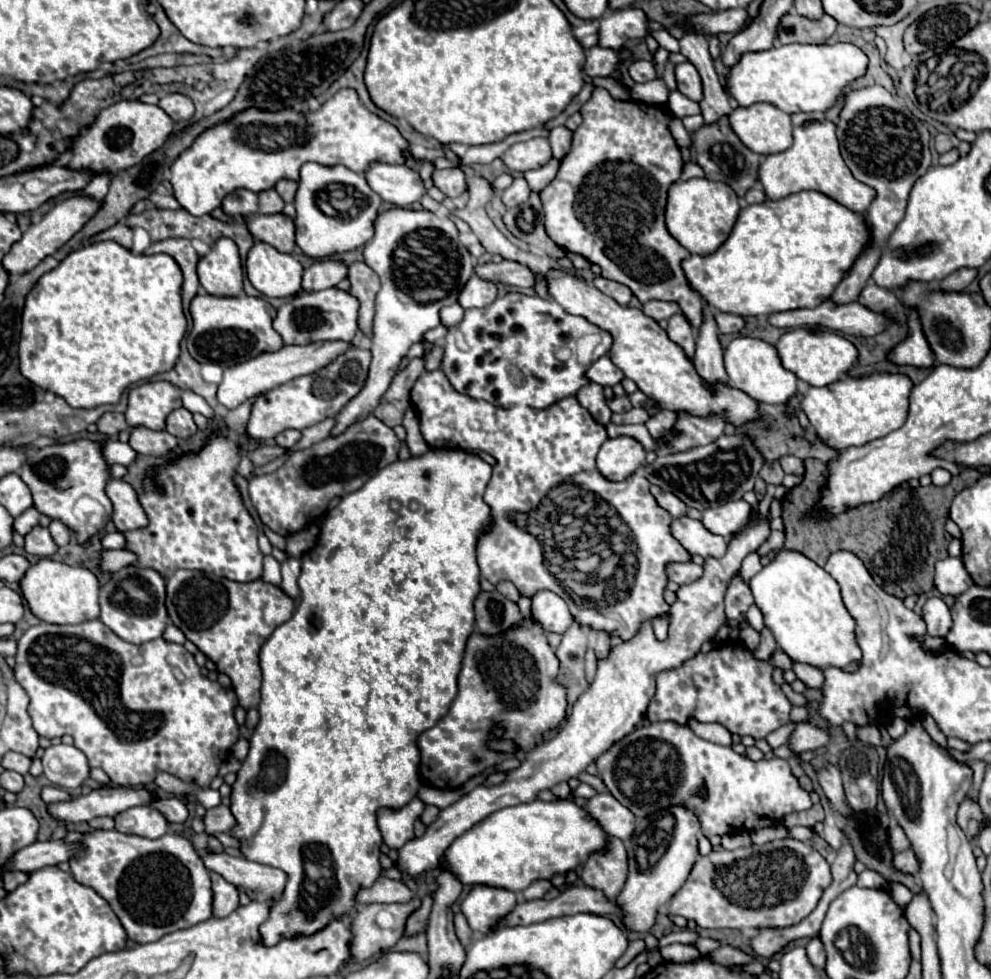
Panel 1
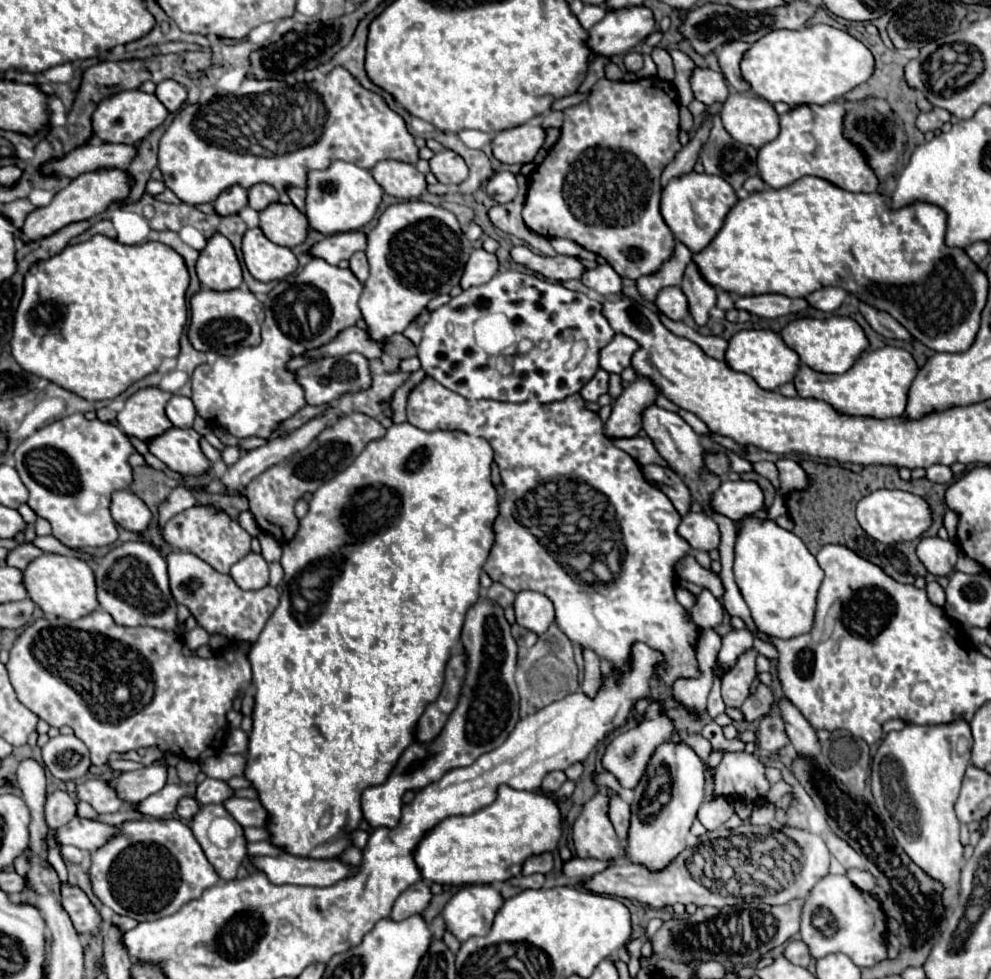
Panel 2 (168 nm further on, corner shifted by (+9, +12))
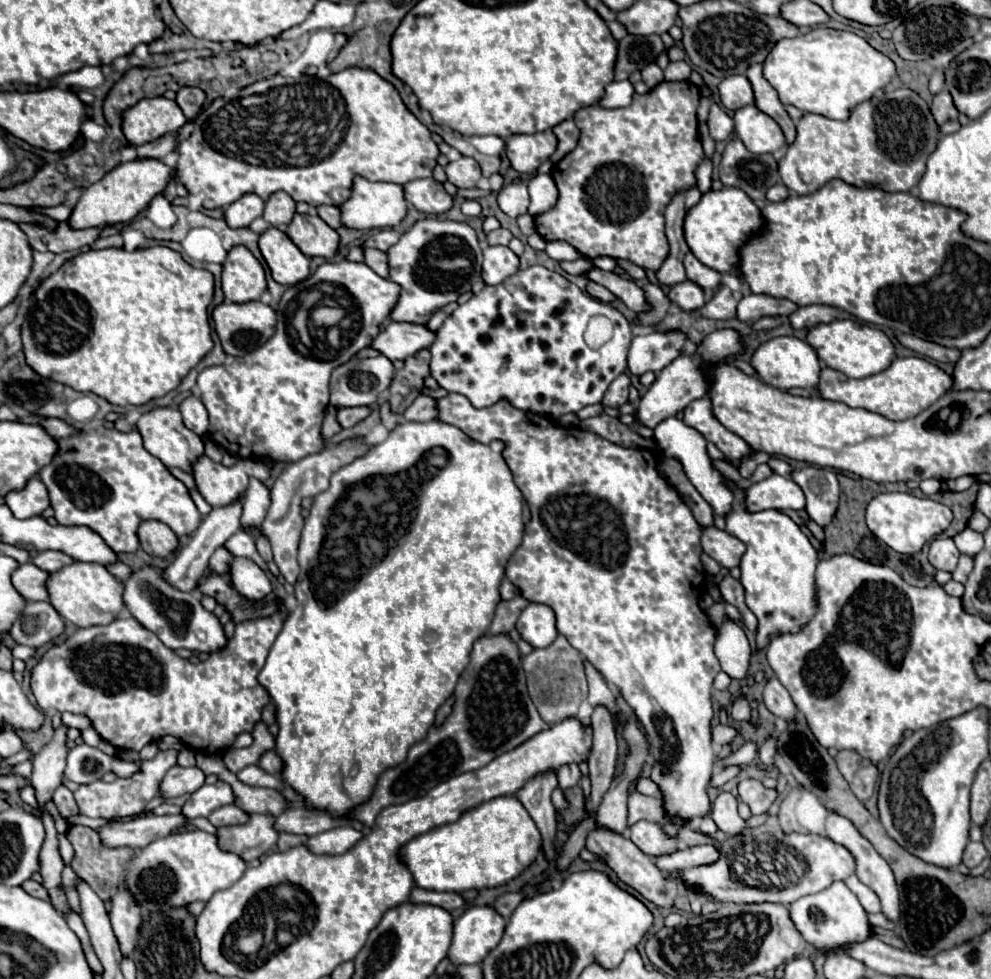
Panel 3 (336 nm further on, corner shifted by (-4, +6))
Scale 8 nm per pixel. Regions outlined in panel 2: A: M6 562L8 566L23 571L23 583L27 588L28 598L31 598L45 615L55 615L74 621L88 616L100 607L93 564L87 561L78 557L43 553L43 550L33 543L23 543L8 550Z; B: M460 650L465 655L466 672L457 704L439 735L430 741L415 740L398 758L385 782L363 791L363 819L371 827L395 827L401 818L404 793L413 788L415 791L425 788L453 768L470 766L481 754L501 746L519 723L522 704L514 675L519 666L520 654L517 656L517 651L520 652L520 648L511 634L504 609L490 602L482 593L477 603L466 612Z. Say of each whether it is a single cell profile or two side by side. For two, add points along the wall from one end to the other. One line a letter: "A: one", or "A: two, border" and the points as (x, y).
A: two, border (43, 553), (37, 556), (23, 571)
B: one

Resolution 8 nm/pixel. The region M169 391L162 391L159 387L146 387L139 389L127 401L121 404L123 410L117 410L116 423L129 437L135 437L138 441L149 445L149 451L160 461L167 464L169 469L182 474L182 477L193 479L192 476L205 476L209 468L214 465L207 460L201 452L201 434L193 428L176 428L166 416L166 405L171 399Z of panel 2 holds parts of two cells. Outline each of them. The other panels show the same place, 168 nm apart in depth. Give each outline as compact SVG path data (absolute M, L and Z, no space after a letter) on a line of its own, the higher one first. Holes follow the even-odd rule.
M159 387L139 389L121 404L123 410L117 410L116 423L129 437L150 445L174 427L166 416L166 405L171 395Z
M176 428L161 434L149 445L149 451L169 469L182 474L182 477L205 476L214 465L201 452L201 434L193 428Z

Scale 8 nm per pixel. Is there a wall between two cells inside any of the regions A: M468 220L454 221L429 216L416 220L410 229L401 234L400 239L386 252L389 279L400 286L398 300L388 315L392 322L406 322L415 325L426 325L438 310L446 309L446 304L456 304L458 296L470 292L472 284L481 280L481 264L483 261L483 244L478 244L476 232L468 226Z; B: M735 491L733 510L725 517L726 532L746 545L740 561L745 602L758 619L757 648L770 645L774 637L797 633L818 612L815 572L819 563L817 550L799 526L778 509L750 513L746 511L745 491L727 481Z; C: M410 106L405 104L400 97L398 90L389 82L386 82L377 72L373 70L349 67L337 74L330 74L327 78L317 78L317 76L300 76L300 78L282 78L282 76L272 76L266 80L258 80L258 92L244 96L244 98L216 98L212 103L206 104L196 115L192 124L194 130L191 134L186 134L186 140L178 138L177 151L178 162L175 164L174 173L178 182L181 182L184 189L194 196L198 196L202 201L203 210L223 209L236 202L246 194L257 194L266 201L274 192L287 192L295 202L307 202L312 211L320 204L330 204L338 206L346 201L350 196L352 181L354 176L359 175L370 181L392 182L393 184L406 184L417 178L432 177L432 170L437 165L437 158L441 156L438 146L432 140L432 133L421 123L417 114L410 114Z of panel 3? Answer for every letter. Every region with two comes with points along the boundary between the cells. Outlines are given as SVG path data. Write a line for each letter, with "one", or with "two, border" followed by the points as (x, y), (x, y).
A: one
B: one
C: one

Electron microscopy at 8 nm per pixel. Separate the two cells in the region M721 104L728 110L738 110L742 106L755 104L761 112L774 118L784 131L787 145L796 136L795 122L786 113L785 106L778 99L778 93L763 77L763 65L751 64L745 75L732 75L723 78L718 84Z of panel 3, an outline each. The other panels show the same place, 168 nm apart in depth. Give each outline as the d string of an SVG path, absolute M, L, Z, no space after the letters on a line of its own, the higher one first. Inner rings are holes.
M761 63L751 64L745 75L752 85L755 105L761 112L778 122L779 128L784 131L787 145L790 145L796 136L795 122L786 113L785 106L778 99L776 90L763 77L763 65Z
M732 75L723 78L718 84L718 94L721 104L728 110L738 110L742 106L754 103L754 92L752 85L746 75Z

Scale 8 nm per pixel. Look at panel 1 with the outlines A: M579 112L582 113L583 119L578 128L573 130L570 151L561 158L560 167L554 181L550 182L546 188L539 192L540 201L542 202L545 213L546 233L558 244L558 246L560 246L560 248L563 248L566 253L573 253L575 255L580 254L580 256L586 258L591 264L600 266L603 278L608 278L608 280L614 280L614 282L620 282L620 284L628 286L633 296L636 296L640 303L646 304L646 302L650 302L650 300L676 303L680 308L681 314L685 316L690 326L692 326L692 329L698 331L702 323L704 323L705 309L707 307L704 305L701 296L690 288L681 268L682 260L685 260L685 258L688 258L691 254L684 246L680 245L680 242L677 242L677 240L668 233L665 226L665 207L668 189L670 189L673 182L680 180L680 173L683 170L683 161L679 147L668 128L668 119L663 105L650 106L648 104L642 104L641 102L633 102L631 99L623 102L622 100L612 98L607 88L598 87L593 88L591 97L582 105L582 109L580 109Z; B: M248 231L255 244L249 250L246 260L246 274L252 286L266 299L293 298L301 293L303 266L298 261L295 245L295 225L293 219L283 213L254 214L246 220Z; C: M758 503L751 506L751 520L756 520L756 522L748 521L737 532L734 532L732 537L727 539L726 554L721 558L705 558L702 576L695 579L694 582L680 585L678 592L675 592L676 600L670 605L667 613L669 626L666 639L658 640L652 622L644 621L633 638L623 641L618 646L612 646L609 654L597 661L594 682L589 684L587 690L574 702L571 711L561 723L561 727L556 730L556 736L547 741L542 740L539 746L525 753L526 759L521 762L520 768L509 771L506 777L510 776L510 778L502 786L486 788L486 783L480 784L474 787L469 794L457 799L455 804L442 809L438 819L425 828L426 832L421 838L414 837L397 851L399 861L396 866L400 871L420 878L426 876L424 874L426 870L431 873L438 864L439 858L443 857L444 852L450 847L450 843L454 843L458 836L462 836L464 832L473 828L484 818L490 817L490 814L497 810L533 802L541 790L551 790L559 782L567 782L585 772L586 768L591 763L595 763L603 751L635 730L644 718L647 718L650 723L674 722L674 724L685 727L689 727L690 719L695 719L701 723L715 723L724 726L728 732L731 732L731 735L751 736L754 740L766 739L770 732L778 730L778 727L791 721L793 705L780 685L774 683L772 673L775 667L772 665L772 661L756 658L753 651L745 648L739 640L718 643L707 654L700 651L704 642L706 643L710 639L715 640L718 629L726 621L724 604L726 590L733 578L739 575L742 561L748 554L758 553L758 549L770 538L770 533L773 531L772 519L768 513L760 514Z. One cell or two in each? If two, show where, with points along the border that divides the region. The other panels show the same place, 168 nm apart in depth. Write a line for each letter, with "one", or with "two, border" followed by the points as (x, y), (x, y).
A: one
B: two, border (255, 241), (269, 243), (282, 252), (295, 253)
C: two, border (700, 652), (675, 667), (663, 669), (654, 678), (655, 691), (647, 703), (645, 717)

